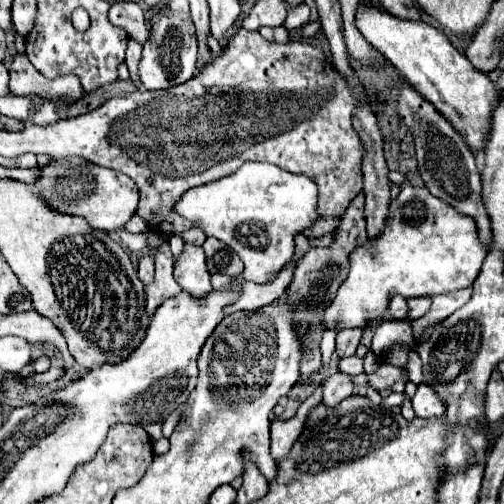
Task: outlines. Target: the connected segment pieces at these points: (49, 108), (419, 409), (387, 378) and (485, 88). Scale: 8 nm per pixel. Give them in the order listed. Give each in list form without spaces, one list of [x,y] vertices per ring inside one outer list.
[[[42,101],[42,109],[40,109],[40,113],[36,113],[34,117],[32,117],[32,121],[36,123],[36,125],[50,125],[50,123],[56,123],[60,119],[60,109],[56,109],[52,103],[48,103],[48,101]]]
[[[422,383],[418,385],[418,391],[412,399],[412,407],[416,411],[416,417],[422,417],[422,419],[430,419],[430,417],[442,417],[446,413],[446,405],[444,401],[438,397],[438,393]]]
[[[380,365],[374,373],[366,375],[368,379],[368,385],[376,391],[382,391],[382,389],[388,389],[392,387],[394,381],[398,379],[408,379],[408,373],[406,369],[400,369],[400,367],[392,367],[392,365]]]
[[[372,1],[358,3],[356,27],[366,41],[376,47],[376,51],[380,51],[384,59],[388,59],[414,85],[414,89],[452,123],[452,127],[466,135],[468,147],[484,149],[500,91],[484,73],[476,71],[468,59],[464,59],[464,55],[452,47],[442,31],[424,21],[396,19],[382,7],[372,5]]]

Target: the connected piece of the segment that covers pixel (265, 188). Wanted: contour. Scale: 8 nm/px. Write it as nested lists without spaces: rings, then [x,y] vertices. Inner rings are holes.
[[[244,163],[234,175],[184,193],[176,203],[176,213],[194,221],[196,227],[224,241],[240,255],[244,271],[238,281],[262,285],[292,259],[294,235],[320,219],[316,205],[318,185],[306,175],[294,175],[268,163]]]

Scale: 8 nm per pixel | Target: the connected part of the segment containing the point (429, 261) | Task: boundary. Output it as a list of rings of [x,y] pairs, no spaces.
[[[404,183],[400,195],[390,203],[390,213],[382,235],[374,241],[368,241],[366,247],[358,247],[350,255],[350,275],[340,285],[332,305],[324,311],[324,325],[326,329],[336,327],[338,331],[346,327],[364,329],[366,325],[372,325],[372,321],[378,319],[388,309],[388,299],[396,293],[412,295],[412,297],[422,297],[422,295],[432,297],[440,293],[466,289],[478,277],[484,257],[486,257],[486,247],[478,239],[478,227],[472,217],[464,213],[460,215],[460,211],[434,197],[428,189],[424,187],[416,189]]]

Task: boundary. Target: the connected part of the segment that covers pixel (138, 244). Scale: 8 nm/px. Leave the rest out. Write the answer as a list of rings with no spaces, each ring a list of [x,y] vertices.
[[[120,229],[120,238],[122,246],[129,252],[140,252],[147,247],[147,234],[142,232],[139,234],[128,233],[125,229]]]

